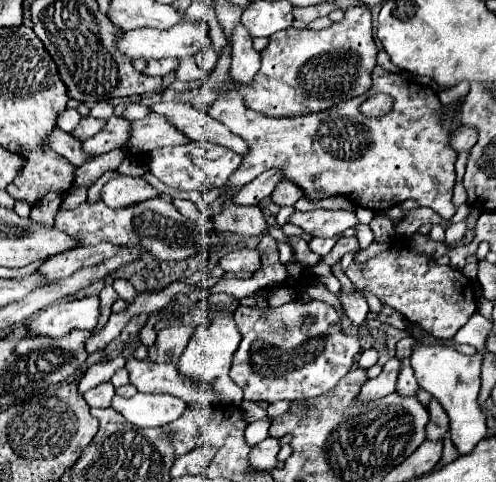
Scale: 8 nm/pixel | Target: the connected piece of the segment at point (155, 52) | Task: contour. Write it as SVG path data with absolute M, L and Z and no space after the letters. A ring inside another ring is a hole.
M182 21L170 29L136 29L122 33L118 47L130 59L188 57L210 45L208 25L204 21Z

